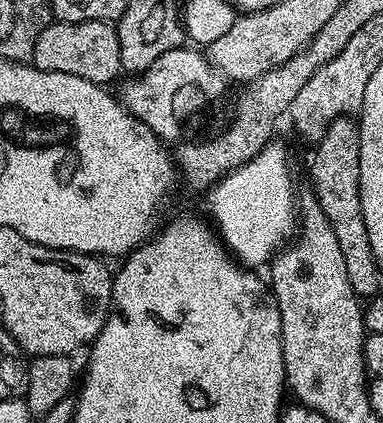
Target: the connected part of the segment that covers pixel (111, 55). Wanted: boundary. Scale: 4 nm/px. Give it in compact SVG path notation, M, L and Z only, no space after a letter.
M52 20L37 35L37 43L31 56L36 69L57 71L65 75L77 75L77 79L89 79L94 85L110 86L110 81L121 73L121 43L119 30L109 21L65 23Z

